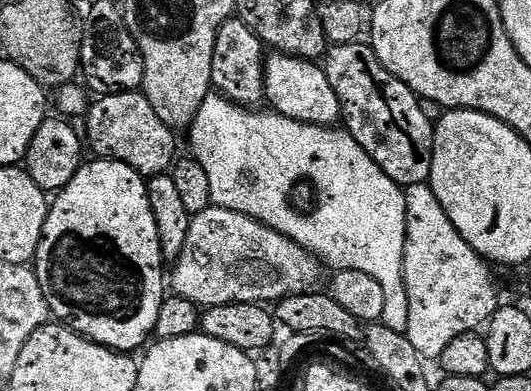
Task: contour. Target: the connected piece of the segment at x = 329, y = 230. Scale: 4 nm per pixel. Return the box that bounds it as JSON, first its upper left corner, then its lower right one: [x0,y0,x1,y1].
[189,93,409,332]

